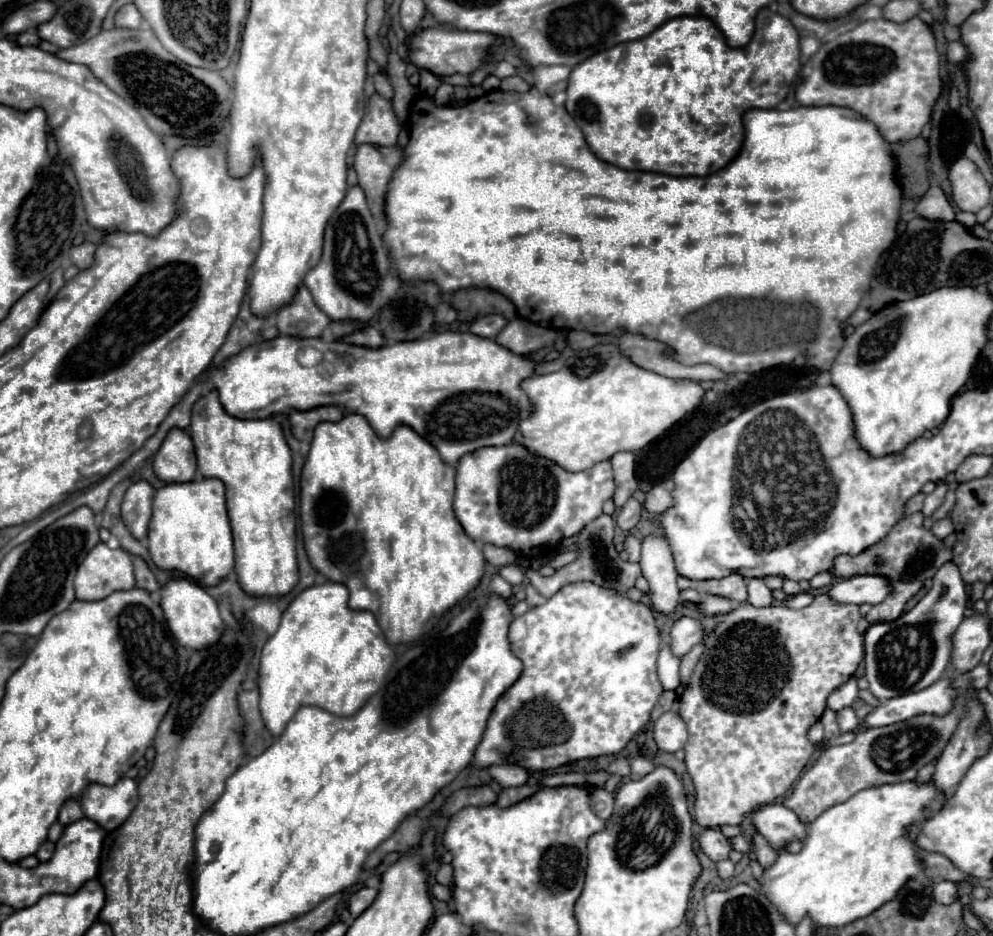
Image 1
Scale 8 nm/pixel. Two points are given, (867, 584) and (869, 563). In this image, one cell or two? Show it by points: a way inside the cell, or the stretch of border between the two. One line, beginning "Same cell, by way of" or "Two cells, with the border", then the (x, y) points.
Two cells, with the border (837, 579), (866, 574), (884, 577), (884, 580), (887, 580), (891, 586), (892, 593), (889, 593), (887, 598), (884, 598), (884, 601), (872, 606)

